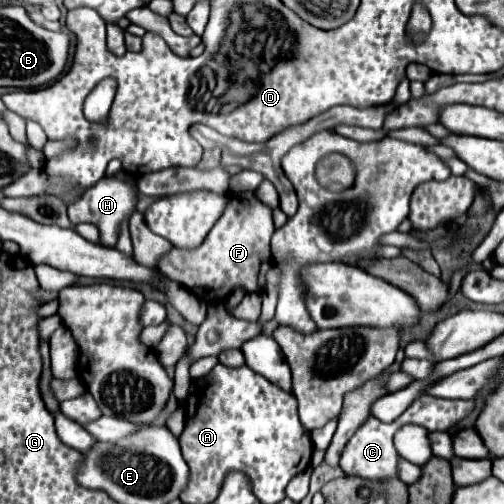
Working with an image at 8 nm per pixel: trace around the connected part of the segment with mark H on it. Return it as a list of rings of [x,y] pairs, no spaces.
[[[101,178],[95,186],[91,186],[89,190],[85,190],[85,194],[73,202],[67,210],[69,210],[69,220],[71,222],[93,222],[99,228],[101,234],[101,244],[113,248],[117,244],[119,238],[119,230],[121,230],[121,222],[129,220],[135,212],[137,206],[137,184],[135,180],[121,180],[121,178]]]

